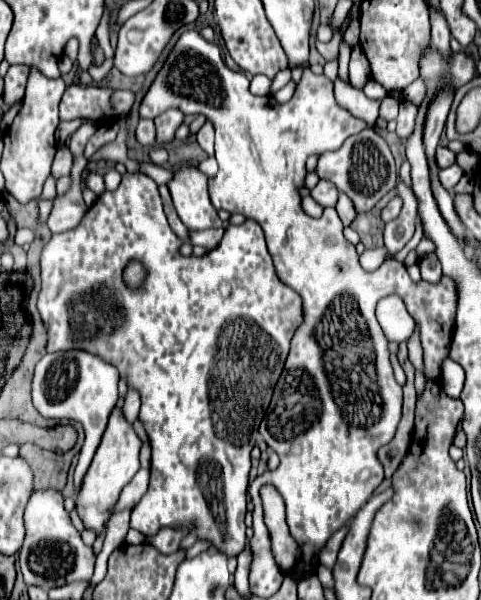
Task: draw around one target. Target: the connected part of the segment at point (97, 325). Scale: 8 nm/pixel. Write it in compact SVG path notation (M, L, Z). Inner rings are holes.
M126 172L122 176L120 186L114 192L104 192L98 196L94 206L84 214L82 222L68 232L54 234L50 242L42 250L40 258L40 268L42 268L42 290L38 296L38 310L42 316L42 322L48 330L48 352L58 352L58 350L88 350L94 352L108 362L112 362L118 370L120 376L128 378L128 386L136 388L142 396L142 408L140 408L140 420L146 426L150 444L152 444L152 470L150 470L150 486L148 492L142 496L142 500L134 506L130 514L130 528L142 532L144 536L156 534L162 526L180 526L180 524L194 524L194 534L198 534L200 540L210 540L216 550L228 554L228 556L238 556L246 544L246 526L244 526L244 516L246 516L246 486L248 486L248 472L250 472L250 450L256 442L258 436L258 426L264 418L264 412L270 404L274 386L284 370L284 362L288 358L290 342L294 336L294 330L302 324L302 298L298 292L290 290L284 282L278 280L272 258L268 250L264 248L264 232L258 222L246 218L244 224L240 226L228 226L220 246L204 254L202 258L184 258L178 254L182 240L176 238L176 234L170 230L166 214L162 210L162 198L158 192L158 184L148 178L146 174L130 174ZM128 260L140 260L148 268L148 280L144 282L142 290L130 290L122 282L122 270L128 264ZM256 326L262 330L256 334Z

